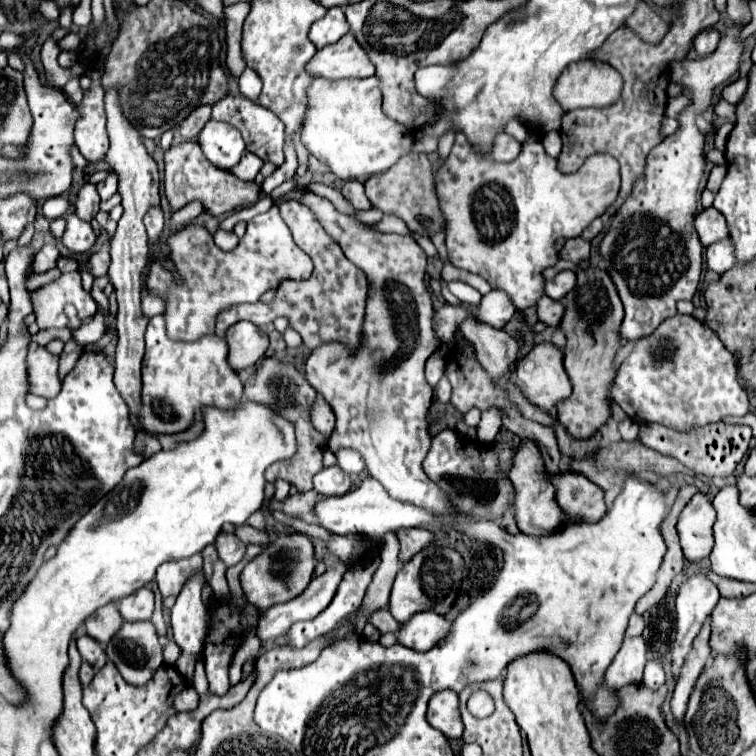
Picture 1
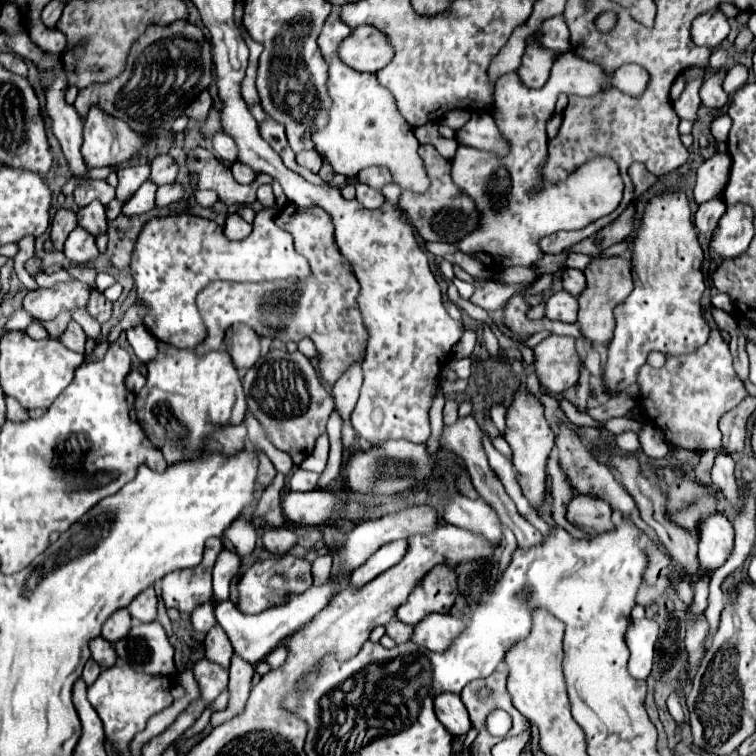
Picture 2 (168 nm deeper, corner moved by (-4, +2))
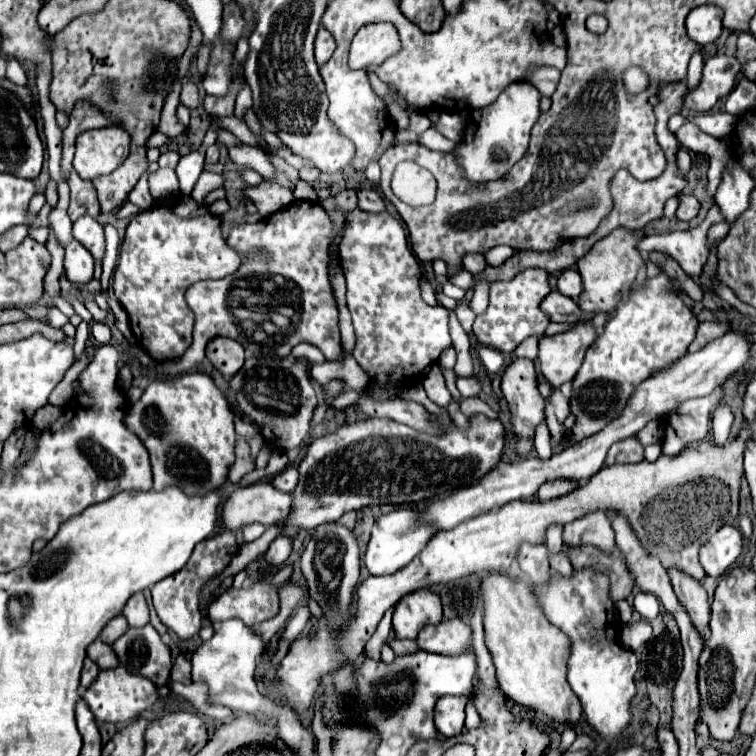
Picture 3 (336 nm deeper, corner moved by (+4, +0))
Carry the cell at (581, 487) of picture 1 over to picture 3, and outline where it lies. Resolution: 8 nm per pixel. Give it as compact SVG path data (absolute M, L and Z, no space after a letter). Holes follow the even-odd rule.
M594 510L564 526L564 542L570 546L592 544L604 552L614 552L614 530L604 510Z

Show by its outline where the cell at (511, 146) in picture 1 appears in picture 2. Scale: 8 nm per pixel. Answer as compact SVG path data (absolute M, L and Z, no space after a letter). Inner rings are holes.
M476 112L470 122L456 132L456 142L462 146L494 152L498 156L508 152L508 142L500 136L494 118L488 112Z

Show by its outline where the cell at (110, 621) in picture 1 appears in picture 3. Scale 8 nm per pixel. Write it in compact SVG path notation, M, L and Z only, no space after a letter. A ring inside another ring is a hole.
M120 614L120 616L112 618L112 620L104 626L104 630L100 632L100 640L106 642L106 644L112 644L112 642L116 642L126 630L128 630L128 622L126 622L126 618Z

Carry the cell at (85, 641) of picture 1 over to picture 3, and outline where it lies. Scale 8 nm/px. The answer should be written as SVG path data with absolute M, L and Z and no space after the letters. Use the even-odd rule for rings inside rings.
M94 640L94 642L88 646L88 658L90 658L92 662L96 662L102 670L118 666L118 658L116 658L112 646L110 646L110 644L104 644L102 640Z

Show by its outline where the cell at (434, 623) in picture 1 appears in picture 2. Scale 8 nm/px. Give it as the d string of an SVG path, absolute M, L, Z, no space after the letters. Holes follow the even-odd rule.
M430 614L426 616L418 626L414 626L412 640L428 650L442 652L458 638L458 634L466 628L466 622L462 618L450 616L450 614Z

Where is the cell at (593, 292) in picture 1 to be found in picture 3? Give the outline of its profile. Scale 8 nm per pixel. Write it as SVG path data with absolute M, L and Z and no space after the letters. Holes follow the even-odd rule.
M614 230L610 232L610 236L606 236L606 240L598 240L598 244L594 244L594 248L590 248L590 252L582 256L582 260L578 260L578 272L582 276L584 286L578 298L578 306L582 312L610 314L614 312L618 302L632 290L636 272L642 266L642 258L636 250L636 242L640 238L642 238L640 230L638 232Z

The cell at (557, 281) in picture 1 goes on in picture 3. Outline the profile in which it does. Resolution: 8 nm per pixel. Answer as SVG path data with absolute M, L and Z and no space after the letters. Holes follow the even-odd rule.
M566 270L558 276L558 292L562 292L564 296L568 296L572 300L578 300L578 296L582 292L582 280L576 270Z

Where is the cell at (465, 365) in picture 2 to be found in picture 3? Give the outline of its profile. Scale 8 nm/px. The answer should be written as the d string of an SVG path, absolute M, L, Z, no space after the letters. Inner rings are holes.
M448 348L446 352L442 352L442 356L438 358L438 366L440 370L454 370L454 364L456 364L456 352L452 348Z

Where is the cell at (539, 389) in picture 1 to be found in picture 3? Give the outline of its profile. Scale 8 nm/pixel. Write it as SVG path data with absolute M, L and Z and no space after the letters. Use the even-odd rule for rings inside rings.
M590 324L540 338L540 372L552 388L558 388L576 376L594 338L596 334Z

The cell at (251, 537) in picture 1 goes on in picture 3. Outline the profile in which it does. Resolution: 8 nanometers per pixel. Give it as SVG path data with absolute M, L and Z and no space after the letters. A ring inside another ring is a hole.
M282 534L270 544L270 548L268 548L264 558L266 558L266 562L270 562L274 566L280 566L280 564L284 564L288 560L290 552L292 552L292 540L290 540L290 536Z

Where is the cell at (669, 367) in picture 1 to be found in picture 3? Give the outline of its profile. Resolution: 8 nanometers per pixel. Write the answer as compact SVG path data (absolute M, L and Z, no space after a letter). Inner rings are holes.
M718 386L704 398L682 402L678 408L668 412L670 426L662 440L662 454L674 456L692 442L704 442L712 428L712 412L722 404L724 388Z

